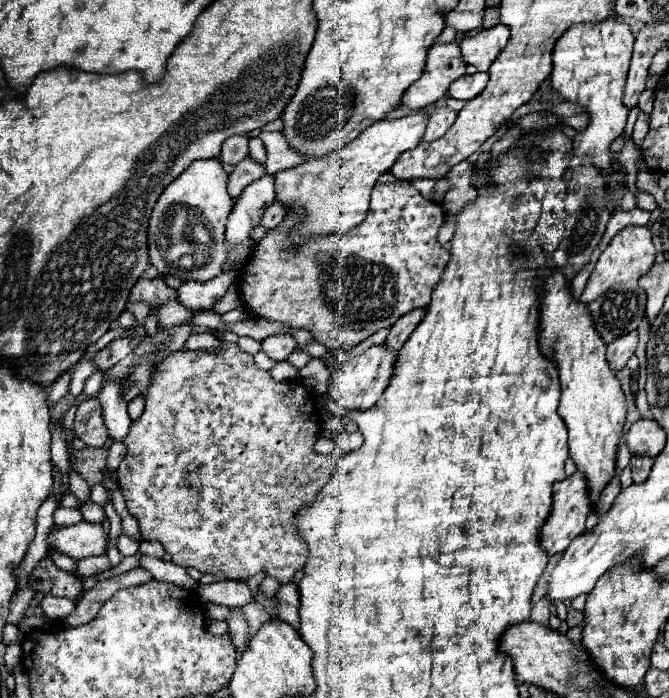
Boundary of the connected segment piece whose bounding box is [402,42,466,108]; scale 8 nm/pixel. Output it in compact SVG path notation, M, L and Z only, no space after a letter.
M456 42L434 44L428 52L426 68L404 94L402 106L408 108L428 108L442 100L448 92L448 86L466 74L466 62L462 60L460 48Z

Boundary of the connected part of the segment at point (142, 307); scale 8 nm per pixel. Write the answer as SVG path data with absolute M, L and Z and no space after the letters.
M127 302L126 309L129 310L135 316L135 319L138 320L138 324L142 322L142 328L144 328L143 322L145 318L147 318L147 316L149 316L150 314L150 306L147 303L143 302Z

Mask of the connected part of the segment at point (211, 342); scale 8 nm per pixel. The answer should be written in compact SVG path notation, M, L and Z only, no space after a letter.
M210 332L194 334L194 336L188 338L186 348L188 350L202 350L202 352L212 352L214 354L214 352L220 352L220 342Z

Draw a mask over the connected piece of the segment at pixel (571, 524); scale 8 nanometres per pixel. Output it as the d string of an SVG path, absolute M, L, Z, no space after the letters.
M576 472L574 476L566 478L562 482L556 482L554 490L552 490L550 516L540 532L544 552L548 552L548 556L556 556L556 554L564 552L570 546L570 540L574 540L574 536L580 536L584 532L584 524L586 524L586 518L590 512L592 512L590 510L590 494L586 488L586 480L580 472Z

